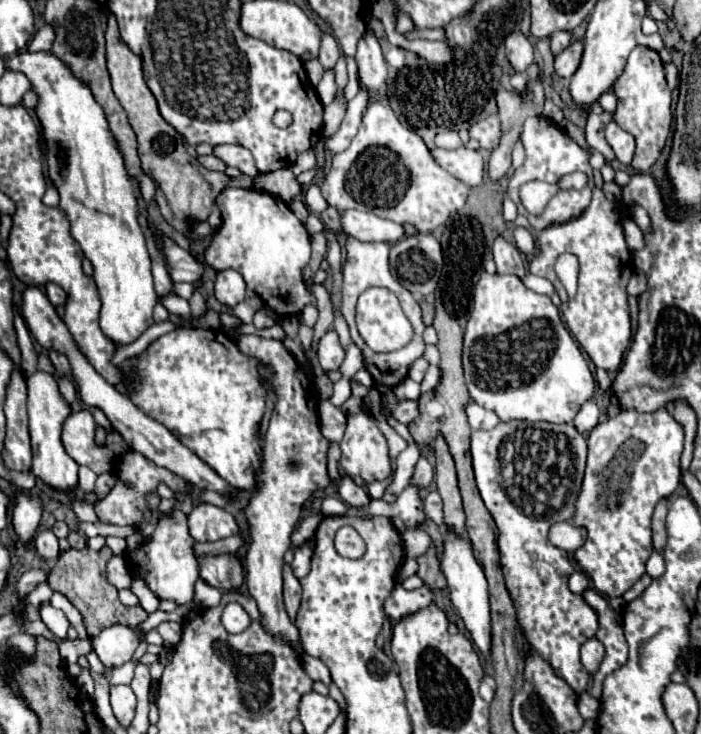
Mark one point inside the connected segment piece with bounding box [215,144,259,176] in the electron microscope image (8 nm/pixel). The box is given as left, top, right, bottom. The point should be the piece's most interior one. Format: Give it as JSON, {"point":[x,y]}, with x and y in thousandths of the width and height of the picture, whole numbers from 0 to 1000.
{"point":[338,213]}

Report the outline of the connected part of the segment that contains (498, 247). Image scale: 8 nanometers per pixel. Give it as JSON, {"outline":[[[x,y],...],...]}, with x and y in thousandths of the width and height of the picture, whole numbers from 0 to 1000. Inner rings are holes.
{"outline":[[[718,324],[706,327],[703,349],[706,349],[706,360],[709,360],[709,373],[735,373],[740,379],[746,379],[752,373],[746,354],[743,354],[743,343],[732,332],[720,330]]]}

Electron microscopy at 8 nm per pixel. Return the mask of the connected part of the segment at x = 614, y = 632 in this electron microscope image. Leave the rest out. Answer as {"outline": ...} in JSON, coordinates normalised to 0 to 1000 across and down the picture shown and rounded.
{"outline":[[[837,801],[829,812],[852,834],[854,856],[852,856],[849,869],[863,880],[863,896],[857,902],[854,916],[846,921],[846,932],[840,937],[840,946],[849,954],[854,954],[857,951],[857,929],[860,929],[860,924],[866,918],[872,918],[874,913],[886,910],[894,902],[894,875],[892,875],[892,866],[889,866],[886,845],[880,839],[880,834],[869,826],[866,815],[857,812],[846,801]]]}

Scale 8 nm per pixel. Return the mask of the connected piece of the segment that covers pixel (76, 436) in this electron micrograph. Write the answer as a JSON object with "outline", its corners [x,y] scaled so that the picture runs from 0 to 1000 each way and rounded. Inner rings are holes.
{"outline":[[[127,559],[104,561],[90,578],[90,608],[113,635],[124,635],[136,646],[150,646],[161,638],[164,619],[136,602],[136,580]]]}

